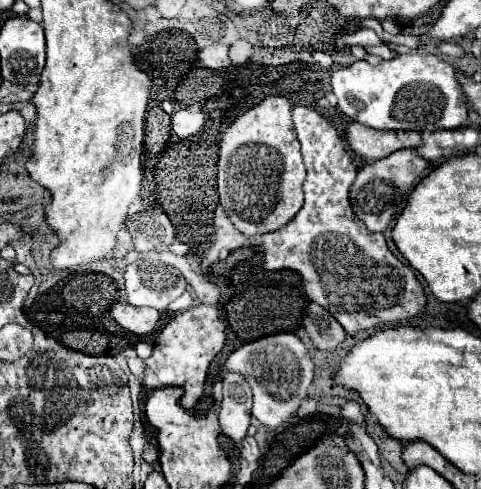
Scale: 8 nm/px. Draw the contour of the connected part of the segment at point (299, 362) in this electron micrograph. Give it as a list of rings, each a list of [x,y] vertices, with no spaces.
[[[289,332],[273,334],[259,338],[255,342],[249,342],[241,348],[237,348],[225,362],[225,366],[231,366],[239,370],[253,388],[253,410],[251,414],[267,428],[275,430],[283,426],[299,408],[301,402],[307,398],[307,388],[313,382],[313,360],[305,348],[305,344]]]

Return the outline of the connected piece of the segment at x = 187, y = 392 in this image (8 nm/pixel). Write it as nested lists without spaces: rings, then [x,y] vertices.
[[[199,304],[191,310],[186,310],[178,314],[157,334],[153,354],[145,362],[147,368],[143,384],[147,388],[165,388],[165,386],[183,388],[184,395],[180,404],[185,409],[193,411],[193,404],[203,394],[209,364],[221,352],[223,346],[225,346],[225,324],[221,320],[219,308]]]

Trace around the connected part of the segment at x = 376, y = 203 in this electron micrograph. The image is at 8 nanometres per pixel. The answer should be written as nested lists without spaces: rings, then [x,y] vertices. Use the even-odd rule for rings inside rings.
[[[405,148],[405,150],[397,150],[393,154],[389,154],[387,158],[381,158],[373,164],[365,164],[359,172],[357,178],[351,186],[351,204],[353,204],[353,212],[365,222],[365,226],[371,232],[383,232],[391,220],[395,220],[405,204],[407,204],[407,194],[413,190],[415,184],[419,184],[419,180],[431,170],[431,162],[417,156],[417,150],[413,148]]]

